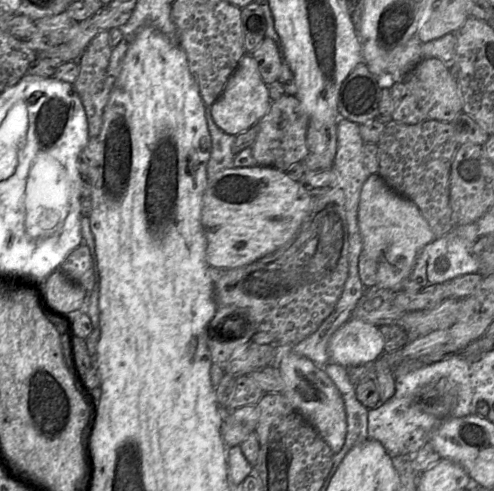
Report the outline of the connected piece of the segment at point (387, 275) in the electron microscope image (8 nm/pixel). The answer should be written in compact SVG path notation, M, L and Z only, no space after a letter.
M372 173L360 194L358 221L363 251L377 262L376 287L392 291L402 289L418 254L435 239L421 211L412 200L392 189L379 173Z

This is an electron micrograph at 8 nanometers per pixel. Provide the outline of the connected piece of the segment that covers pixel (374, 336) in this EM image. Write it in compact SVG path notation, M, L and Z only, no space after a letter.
M350 318L331 337L329 361L348 368L374 363L384 354L381 329L359 318Z

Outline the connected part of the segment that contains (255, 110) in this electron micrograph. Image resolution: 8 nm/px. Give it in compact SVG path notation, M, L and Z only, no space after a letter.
M245 54L237 68L228 79L219 98L212 104L211 113L214 122L224 132L238 135L256 125L269 109L268 85L262 80L256 61Z

